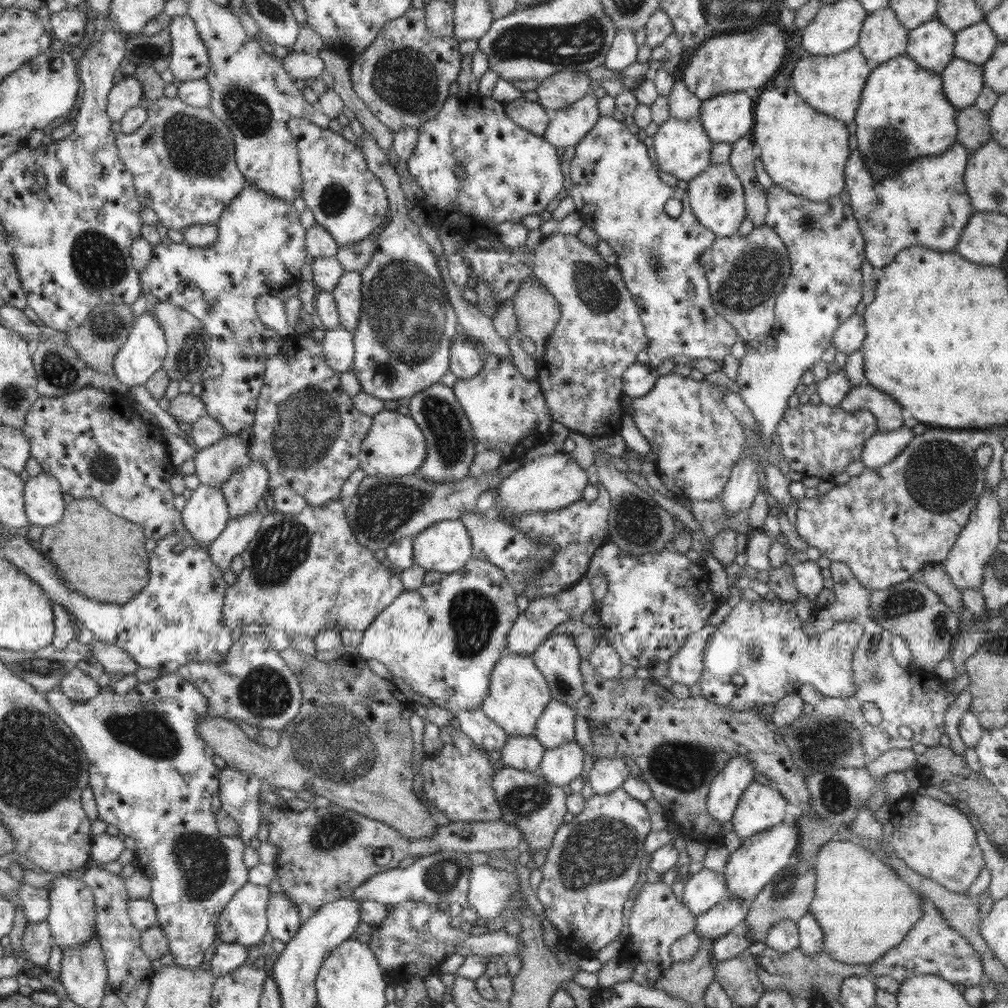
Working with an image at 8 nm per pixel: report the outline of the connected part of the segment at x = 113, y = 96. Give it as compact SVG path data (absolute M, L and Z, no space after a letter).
M124 76L107 96L107 115L112 122L118 122L129 108L140 104L142 98L143 88L140 82L134 76Z

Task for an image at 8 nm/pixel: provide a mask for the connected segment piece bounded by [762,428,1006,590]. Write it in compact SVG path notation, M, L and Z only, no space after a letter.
M932 428L932 430L926 430L920 435L914 435L914 438L909 442L907 448L904 448L897 458L888 464L879 466L878 468L865 468L858 476L850 477L846 484L834 485L826 494L818 494L816 496L802 498L801 501L790 496L788 492L788 485L790 483L789 478L784 476L780 471L778 465L773 462L767 461L763 467L762 472L766 475L766 488L771 501L777 502L777 500L784 504L792 504L793 500L798 503L798 509L796 510L796 530L798 534L806 541L806 544L817 548L822 553L822 556L829 558L831 561L844 562L852 571L852 574L858 579L858 582L862 586L868 589L884 590L889 586L914 579L919 576L920 571L928 564L942 563L948 558L951 546L956 542L959 537L959 532L966 526L969 521L970 513L972 509L977 505L980 495L985 488L985 469L983 469L976 462L976 450L981 445L987 444L986 442L1000 442L1000 436L1004 437L1006 434L999 431L977 431L974 432L958 432L958 430L947 430L942 428Z

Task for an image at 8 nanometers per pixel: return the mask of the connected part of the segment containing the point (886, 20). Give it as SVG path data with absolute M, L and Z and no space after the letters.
M888 6L867 13L857 45L868 60L879 65L905 54L908 33L909 30L902 26L896 13Z

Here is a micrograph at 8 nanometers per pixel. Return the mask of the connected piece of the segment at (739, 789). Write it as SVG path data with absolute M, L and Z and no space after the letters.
M737 754L714 777L709 788L706 808L718 822L728 822L733 817L739 799L746 788L753 784L756 774L746 756Z

